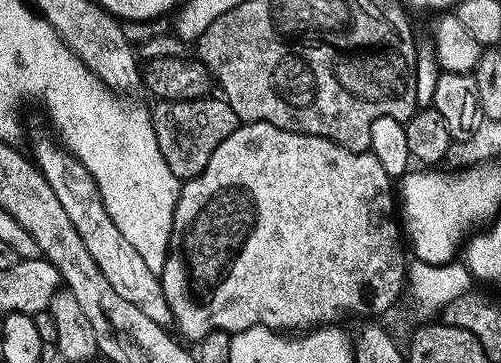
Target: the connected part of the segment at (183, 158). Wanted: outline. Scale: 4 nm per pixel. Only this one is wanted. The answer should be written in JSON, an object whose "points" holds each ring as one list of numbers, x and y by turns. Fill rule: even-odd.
{"points":[[222,97,160,99,154,105,150,108,151,124,153,133,157,133,157,145,161,145,160,155,181,181,200,175,205,165,209,165,209,157,213,157,217,145,241,126,237,113,233,113]]}

